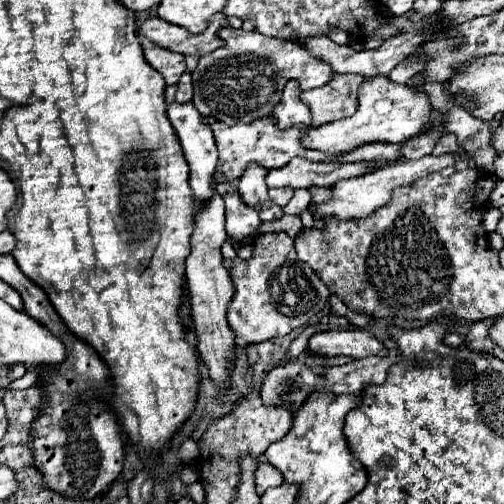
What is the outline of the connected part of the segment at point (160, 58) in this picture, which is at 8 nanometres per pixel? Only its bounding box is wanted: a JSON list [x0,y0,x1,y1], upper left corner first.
[140,35,186,85]

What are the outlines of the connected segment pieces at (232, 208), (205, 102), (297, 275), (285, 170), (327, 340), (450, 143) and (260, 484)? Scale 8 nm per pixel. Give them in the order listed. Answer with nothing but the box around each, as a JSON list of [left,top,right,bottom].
[[216,183,262,241],[194,27,334,125],[224,233,330,347],[266,157,372,187],[308,329,388,359],[432,133,458,155],[256,463,284,495]]

